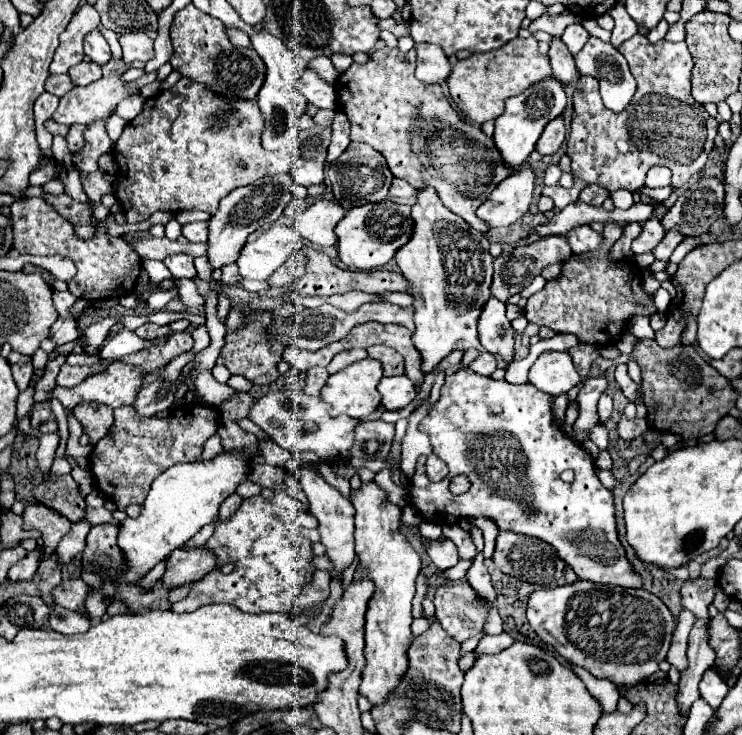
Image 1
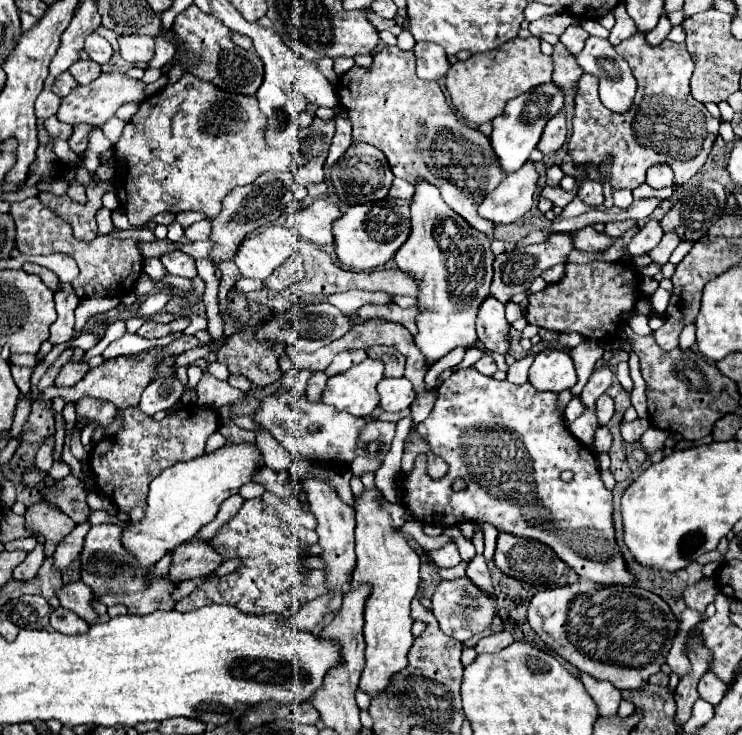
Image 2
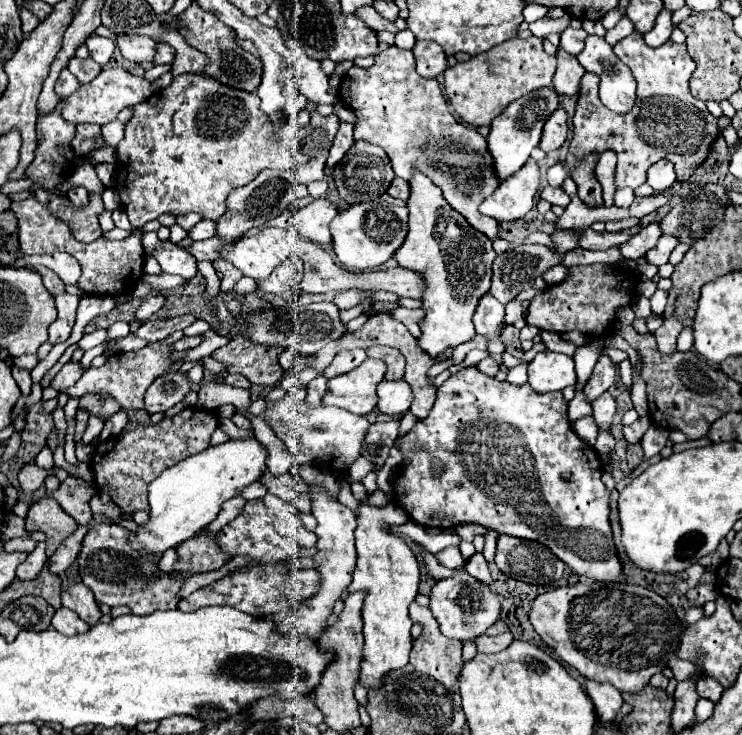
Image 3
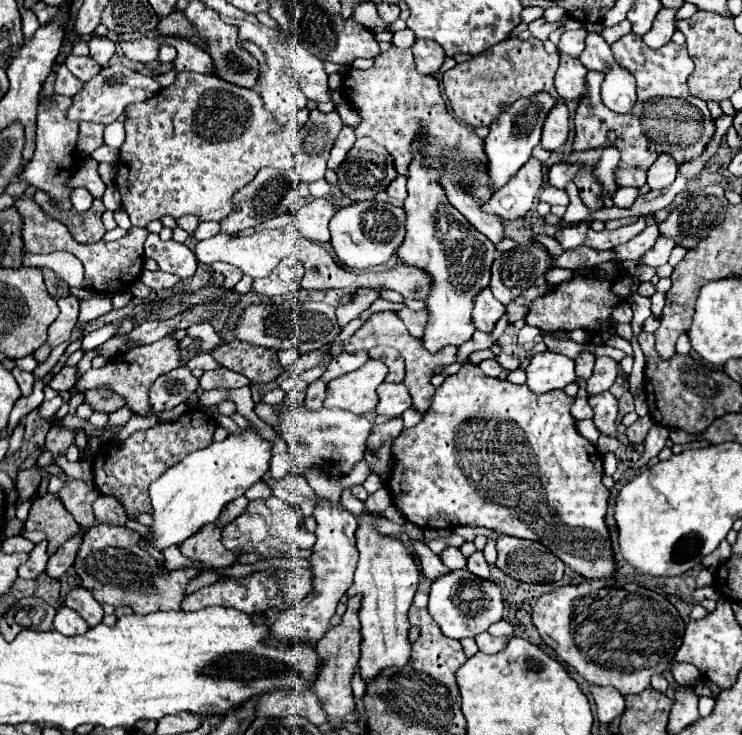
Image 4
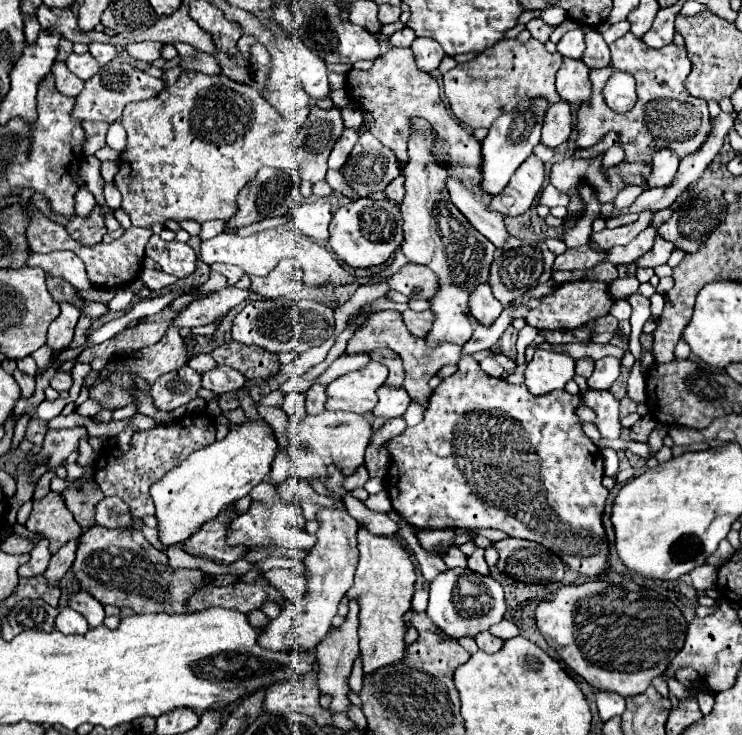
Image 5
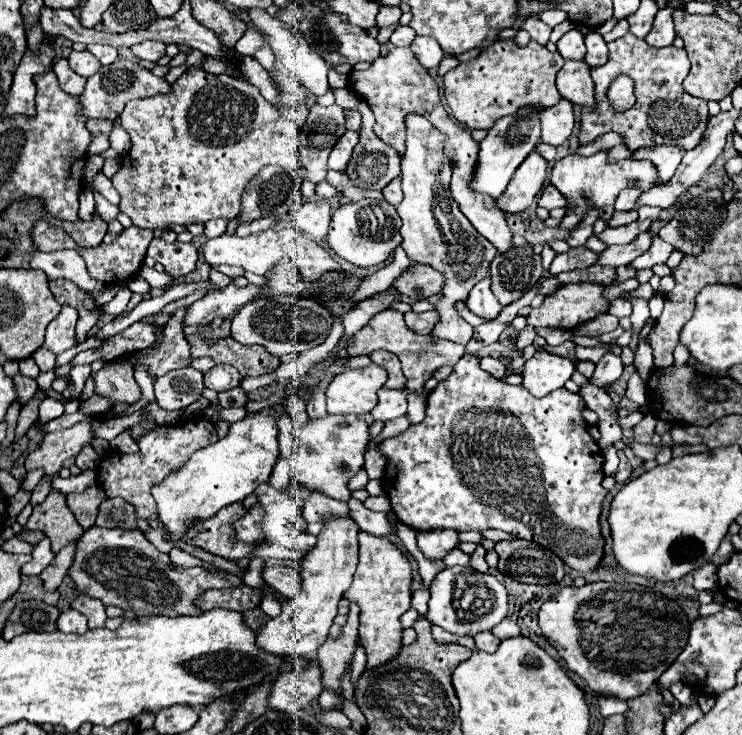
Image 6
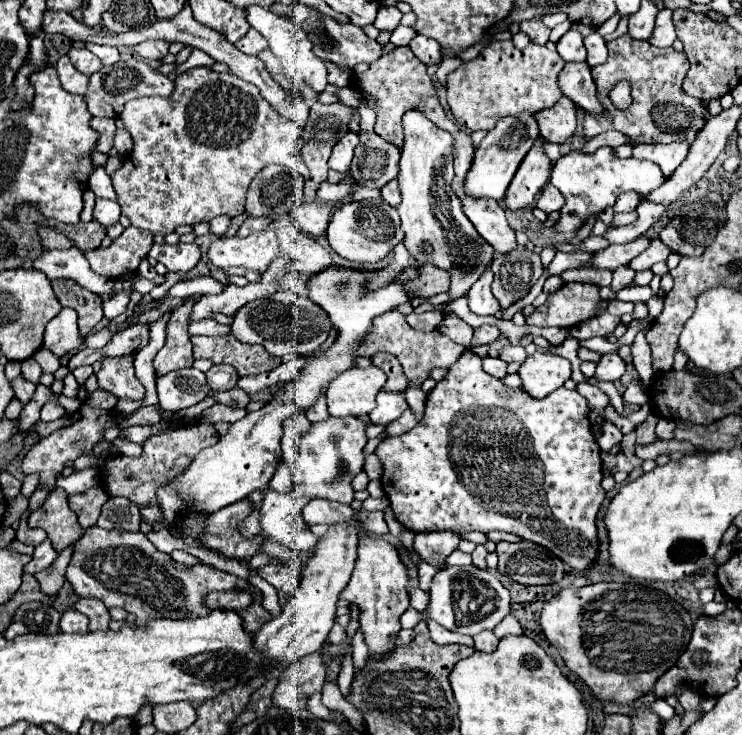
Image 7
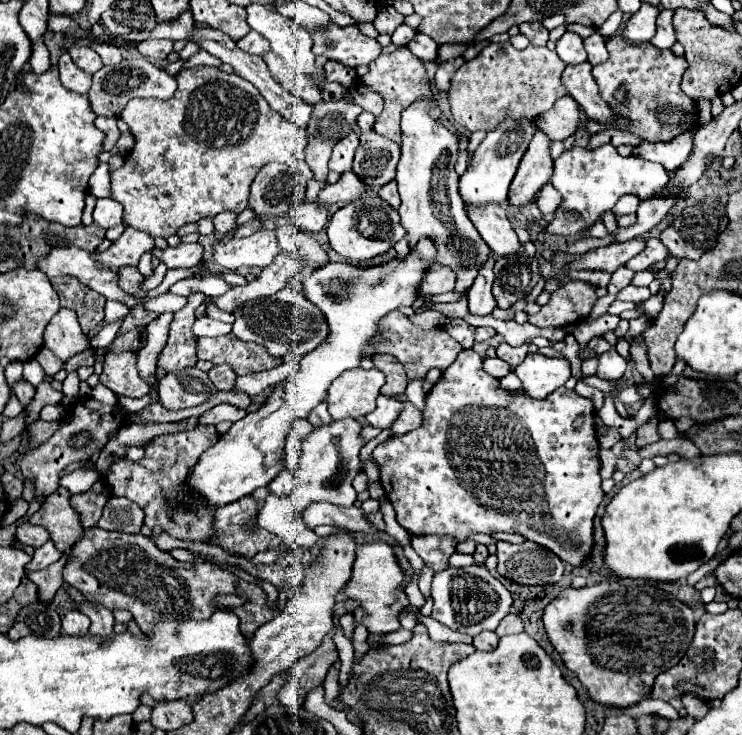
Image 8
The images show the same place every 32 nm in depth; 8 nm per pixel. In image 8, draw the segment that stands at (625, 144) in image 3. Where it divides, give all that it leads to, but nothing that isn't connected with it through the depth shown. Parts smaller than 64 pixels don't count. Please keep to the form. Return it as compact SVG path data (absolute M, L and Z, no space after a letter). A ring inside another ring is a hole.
M610 38L606 42L606 48L608 48L608 54L610 58L604 62L604 64L598 64L592 68L592 76L596 78L598 86L600 86L600 94L602 98L610 104L610 108L616 112L616 114L622 114L624 118L630 120L630 124L622 128L621 126L610 126L610 124L600 124L594 122L594 120L588 119L586 130L590 135L605 131L610 128L624 129L632 134L638 134L642 138L646 138L648 142L670 142L676 134L684 132L684 128L688 128L688 124L692 124L692 104L694 100L688 98L682 90L680 90L680 80L682 80L682 74L684 70L688 68L686 60L684 58L678 58L672 54L672 50L660 50L656 46L652 46L650 42L648 44L624 44L624 40L616 40L616 38ZM618 90L624 90L626 98L622 102L616 100L616 92Z

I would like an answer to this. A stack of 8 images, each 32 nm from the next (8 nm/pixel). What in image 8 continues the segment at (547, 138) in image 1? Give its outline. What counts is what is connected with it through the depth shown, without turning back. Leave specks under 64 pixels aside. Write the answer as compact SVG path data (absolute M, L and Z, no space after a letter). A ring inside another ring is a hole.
M562 96L548 112L544 112L536 120L536 126L542 132L546 132L552 140L568 138L570 134L576 132L578 124L580 124L580 106L576 104L576 100L572 100L572 96Z

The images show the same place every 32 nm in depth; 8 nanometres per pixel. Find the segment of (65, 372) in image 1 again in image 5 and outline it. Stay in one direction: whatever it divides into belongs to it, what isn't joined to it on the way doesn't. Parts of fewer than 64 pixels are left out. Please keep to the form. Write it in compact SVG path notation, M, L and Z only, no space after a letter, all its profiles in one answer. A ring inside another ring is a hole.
M66 372L66 374L56 374L56 376L52 378L50 386L52 386L54 390L58 390L58 392L70 390L70 386L72 386L72 378L70 378L70 372Z

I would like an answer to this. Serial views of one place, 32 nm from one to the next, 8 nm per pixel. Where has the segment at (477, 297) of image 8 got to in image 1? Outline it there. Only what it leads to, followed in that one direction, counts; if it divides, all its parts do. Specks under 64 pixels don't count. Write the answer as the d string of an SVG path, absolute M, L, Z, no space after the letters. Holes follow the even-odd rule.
M494 296L484 304L478 318L478 336L480 344L490 354L500 354L504 364L508 364L514 356L514 330L506 318L504 302Z

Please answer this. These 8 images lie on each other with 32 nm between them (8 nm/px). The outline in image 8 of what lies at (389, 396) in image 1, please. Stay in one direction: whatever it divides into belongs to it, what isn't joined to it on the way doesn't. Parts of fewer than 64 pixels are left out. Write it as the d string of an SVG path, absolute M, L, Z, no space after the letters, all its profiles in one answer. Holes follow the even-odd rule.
M380 396L376 410L366 416L366 422L368 422L370 426L374 426L374 428L388 430L388 428L394 424L394 420L398 418L400 408L402 408L402 398Z

